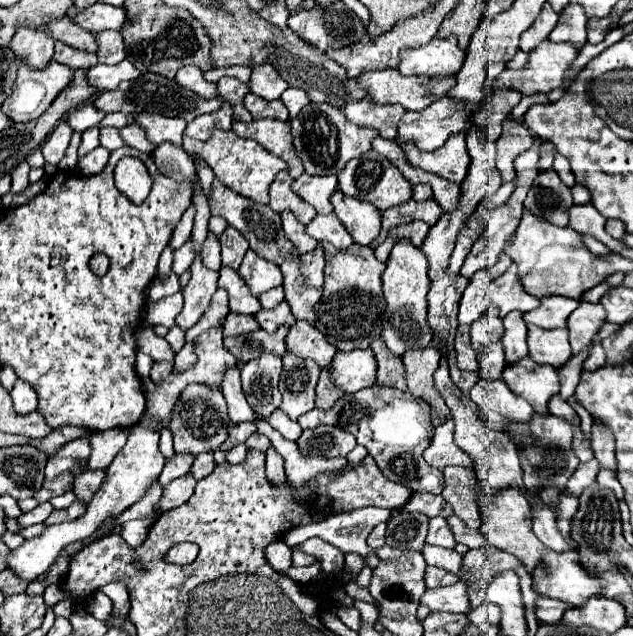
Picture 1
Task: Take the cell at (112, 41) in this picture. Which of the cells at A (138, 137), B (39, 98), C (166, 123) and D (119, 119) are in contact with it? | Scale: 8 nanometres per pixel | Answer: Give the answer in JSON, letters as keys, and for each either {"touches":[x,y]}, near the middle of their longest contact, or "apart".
{"A":"apart","B":"apart","C":"apart","D":"apart"}

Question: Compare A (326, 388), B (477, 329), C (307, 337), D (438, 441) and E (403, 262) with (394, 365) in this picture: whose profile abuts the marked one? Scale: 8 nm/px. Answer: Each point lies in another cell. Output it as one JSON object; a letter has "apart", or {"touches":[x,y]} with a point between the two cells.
{"A":"apart","B":"apart","C":"apart","D":"apart","E":{"touches":[388,349]}}

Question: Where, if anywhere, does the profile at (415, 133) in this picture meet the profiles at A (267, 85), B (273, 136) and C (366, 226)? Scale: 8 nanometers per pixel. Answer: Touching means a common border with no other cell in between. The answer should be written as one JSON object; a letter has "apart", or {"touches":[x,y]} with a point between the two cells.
{"A":"apart","B":"apart","C":"apart"}

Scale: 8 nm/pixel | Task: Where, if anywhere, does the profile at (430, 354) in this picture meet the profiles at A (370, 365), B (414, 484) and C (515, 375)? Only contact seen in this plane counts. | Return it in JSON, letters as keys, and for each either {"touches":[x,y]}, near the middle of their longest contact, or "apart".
{"A":"apart","B":{"touches":[427,403]},"C":"apart"}

